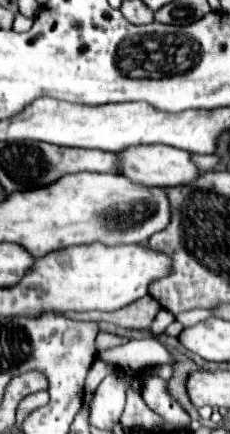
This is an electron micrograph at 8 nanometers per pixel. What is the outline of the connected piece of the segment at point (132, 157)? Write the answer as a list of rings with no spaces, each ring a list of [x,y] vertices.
[[[167,145],[127,147],[119,157],[123,159],[123,171],[119,175],[155,187],[187,185],[201,173],[187,151]]]

